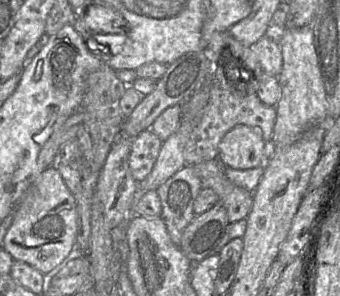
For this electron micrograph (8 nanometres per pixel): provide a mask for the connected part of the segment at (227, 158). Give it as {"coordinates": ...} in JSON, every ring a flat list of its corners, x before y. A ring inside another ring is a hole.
{"coordinates":[[238,124,230,129,218,145,218,159,224,167,250,169,262,166,265,170,266,142,259,127]]}

